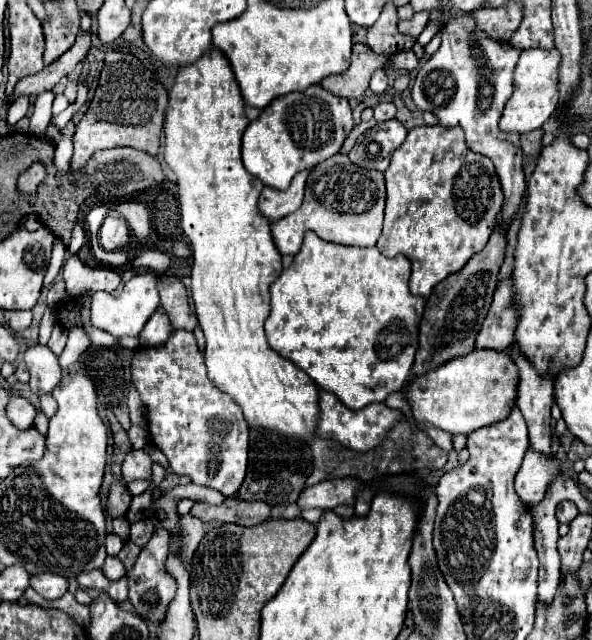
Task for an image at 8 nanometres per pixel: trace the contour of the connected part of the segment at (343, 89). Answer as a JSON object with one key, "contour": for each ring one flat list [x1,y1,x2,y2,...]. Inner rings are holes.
{"contour":[[354,44,350,68,344,70,342,74,332,74,332,76,324,78,320,84,330,92,340,94,342,98,364,96,370,76,376,70,384,68,388,64,388,60,390,60,390,56,376,54,366,44]]}

